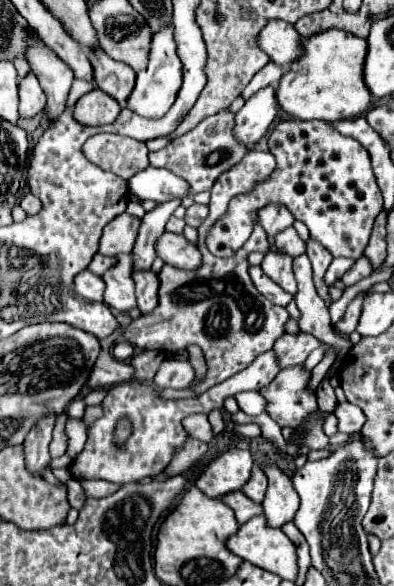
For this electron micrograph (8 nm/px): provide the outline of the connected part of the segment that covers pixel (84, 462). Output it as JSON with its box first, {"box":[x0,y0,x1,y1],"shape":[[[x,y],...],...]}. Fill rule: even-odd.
{"box":[70,351,280,485],"shape":[[[266,351],[266,353],[258,355],[256,361],[250,367],[246,367],[244,371],[232,375],[230,379],[222,381],[220,385],[214,385],[208,391],[204,391],[200,397],[192,397],[192,399],[162,399],[154,387],[138,383],[138,381],[114,385],[108,389],[108,393],[102,401],[104,417],[98,419],[90,427],[86,447],[72,461],[70,473],[74,475],[74,479],[80,479],[80,481],[82,479],[104,479],[104,481],[110,481],[116,485],[126,485],[126,483],[134,483],[134,481],[152,477],[152,475],[160,473],[170,463],[174,451],[190,439],[188,431],[182,427],[184,417],[188,417],[192,413],[210,413],[212,409],[224,405],[226,397],[234,397],[240,391],[258,391],[258,389],[266,387],[278,375],[278,371],[280,371],[280,367],[278,367],[278,359],[276,359],[274,351]],[[122,417],[126,417],[130,421],[132,433],[122,445],[116,445],[114,431],[116,431],[118,419],[122,419]]]}

